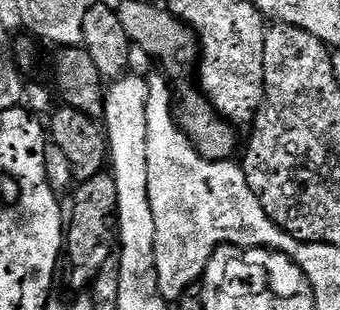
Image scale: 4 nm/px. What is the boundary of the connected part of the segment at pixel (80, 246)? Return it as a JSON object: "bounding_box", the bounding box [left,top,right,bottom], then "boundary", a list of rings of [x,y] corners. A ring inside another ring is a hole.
{"bounding_box":[67,172,118,292],"boundary":[[[109,172],[96,174],[91,180],[80,183],[73,192],[73,211],[67,214],[67,258],[69,254],[69,282],[81,292],[84,286],[85,289],[92,287],[99,268],[103,268],[118,249],[117,193],[115,180]]]}

